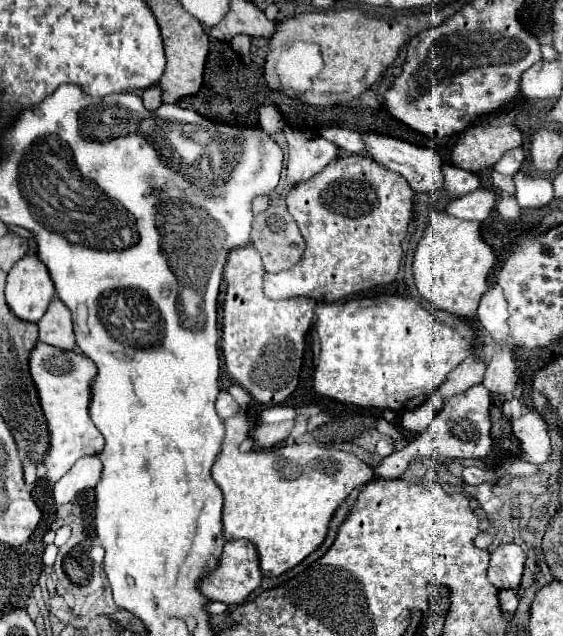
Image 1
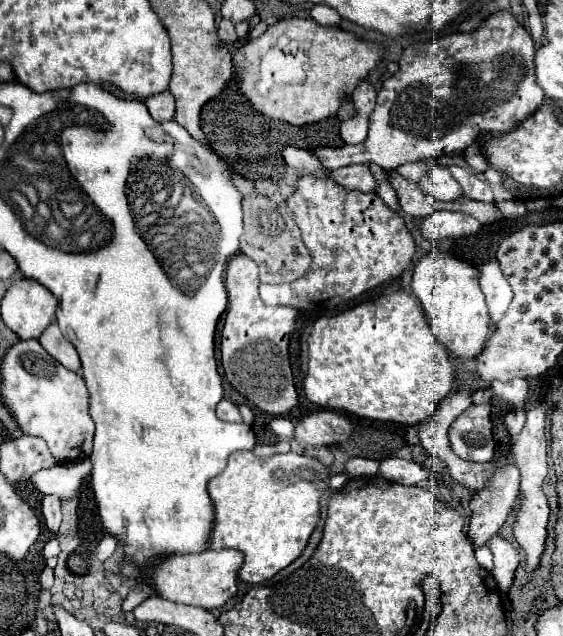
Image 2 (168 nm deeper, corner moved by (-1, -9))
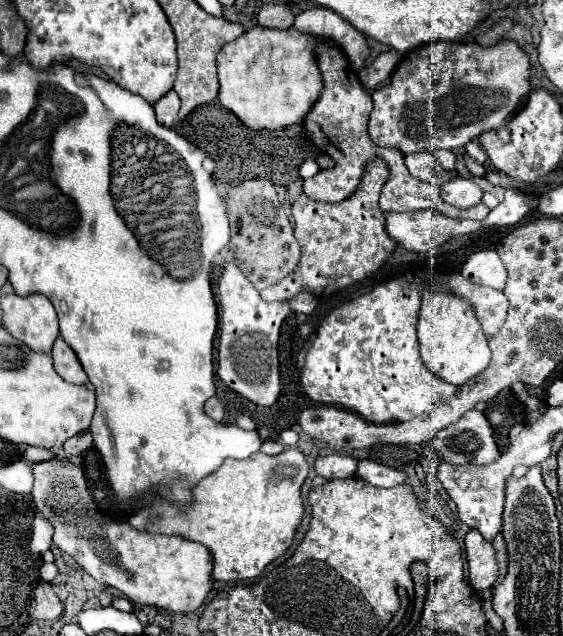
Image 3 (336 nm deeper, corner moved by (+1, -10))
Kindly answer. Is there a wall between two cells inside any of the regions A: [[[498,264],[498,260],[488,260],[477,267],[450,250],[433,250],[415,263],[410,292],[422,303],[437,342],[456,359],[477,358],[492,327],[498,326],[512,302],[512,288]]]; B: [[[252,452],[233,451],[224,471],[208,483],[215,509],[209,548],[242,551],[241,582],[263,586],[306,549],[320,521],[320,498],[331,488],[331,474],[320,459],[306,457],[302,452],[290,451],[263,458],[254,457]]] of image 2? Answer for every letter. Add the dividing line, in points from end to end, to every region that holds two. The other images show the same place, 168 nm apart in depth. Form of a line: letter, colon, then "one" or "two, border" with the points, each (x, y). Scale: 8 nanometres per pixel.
A: two, border (478, 267), (480, 272), (479, 287), (484, 295), (488, 322), (492, 326)
B: one

